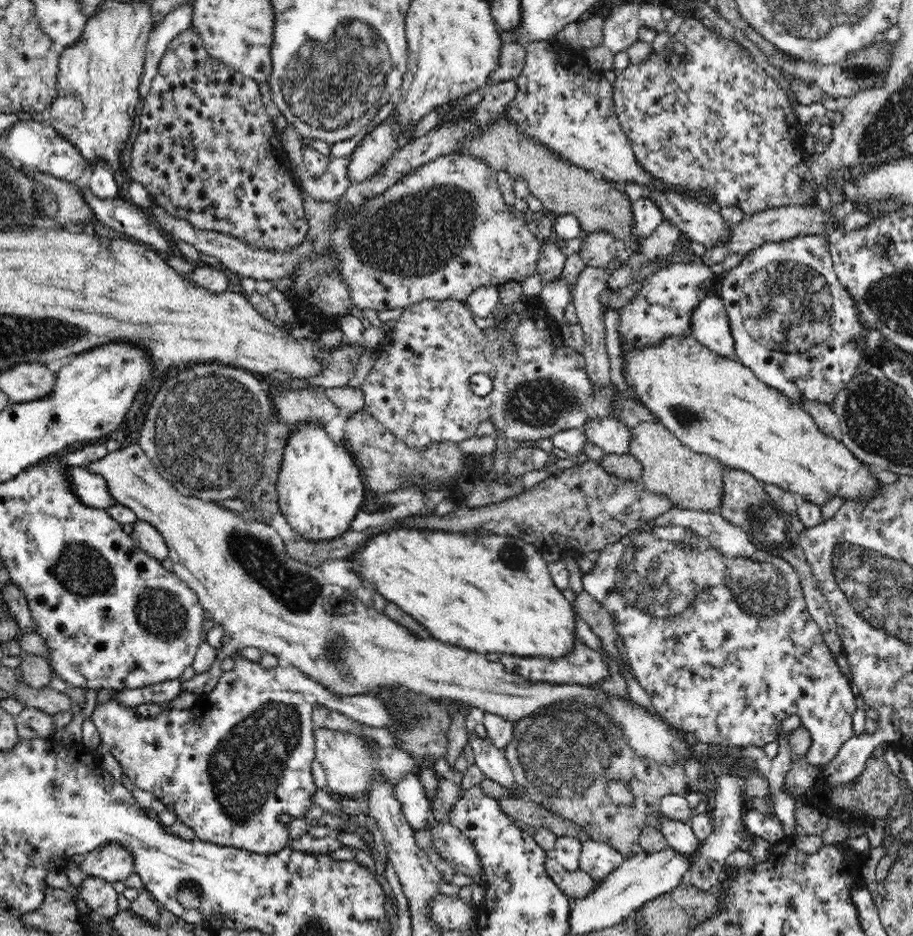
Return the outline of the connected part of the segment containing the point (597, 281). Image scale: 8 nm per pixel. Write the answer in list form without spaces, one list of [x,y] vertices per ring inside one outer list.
[[[585,266],[582,274],[578,276],[578,280],[573,284],[572,303],[575,307],[575,312],[578,316],[579,324],[584,331],[586,341],[583,357],[586,362],[586,369],[592,381],[603,382],[610,379],[610,359],[608,358],[608,342],[605,335],[605,324],[603,321],[602,304],[599,301],[601,292],[608,288],[607,281],[609,280],[606,267],[595,268],[594,266]]]

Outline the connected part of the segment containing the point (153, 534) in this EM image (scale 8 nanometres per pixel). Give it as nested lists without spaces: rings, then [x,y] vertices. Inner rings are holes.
[[[142,520],[133,522],[131,537],[150,558],[162,562],[169,557],[169,547],[164,535],[152,523]]]

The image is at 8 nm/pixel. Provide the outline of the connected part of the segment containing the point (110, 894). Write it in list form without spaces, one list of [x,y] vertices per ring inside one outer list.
[[[87,876],[78,890],[82,899],[86,901],[86,905],[98,915],[110,920],[120,911],[117,901],[118,892],[116,892],[112,883]]]

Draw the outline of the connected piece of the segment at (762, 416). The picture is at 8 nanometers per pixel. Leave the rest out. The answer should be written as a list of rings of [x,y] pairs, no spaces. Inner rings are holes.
[[[693,337],[682,341],[667,339],[658,347],[640,348],[634,352],[623,350],[623,376],[632,378],[634,393],[684,446],[714,457],[727,468],[744,470],[761,483],[776,485],[794,493],[799,501],[810,501],[820,507],[834,494],[854,500],[866,500],[876,494],[878,480],[870,476],[870,466],[862,466],[840,439],[822,431],[800,404],[764,384],[740,361],[712,353]]]

